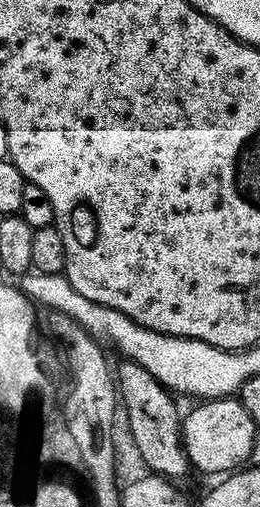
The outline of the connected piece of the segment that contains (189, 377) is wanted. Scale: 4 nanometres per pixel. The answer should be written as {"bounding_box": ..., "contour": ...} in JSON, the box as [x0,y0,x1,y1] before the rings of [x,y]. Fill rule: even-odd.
{"bounding_box":[23,272,241,396],"contour":[[[32,272],[23,279],[23,293],[27,294],[33,303],[41,307],[53,306],[61,315],[70,317],[101,343],[113,342],[125,359],[131,359],[146,372],[157,379],[169,391],[180,394],[206,394],[202,396],[220,396],[225,392],[237,389],[241,381],[239,353],[230,350],[219,350],[216,346],[206,344],[193,338],[175,338],[169,334],[159,334],[153,330],[145,330],[134,320],[125,318],[114,308],[92,302],[82,296],[64,277],[59,274],[42,274]],[[240,378],[240,379],[239,379]],[[237,381],[237,382],[236,382]],[[177,390],[177,391],[176,391]]]}

